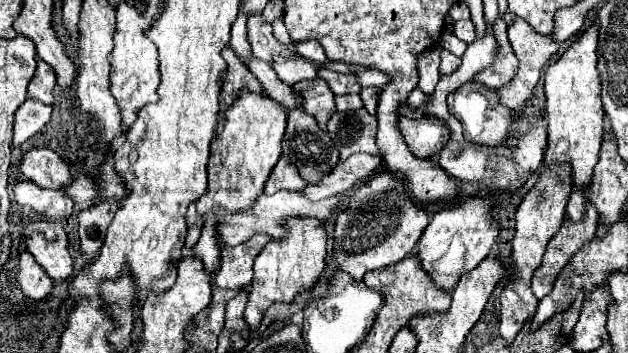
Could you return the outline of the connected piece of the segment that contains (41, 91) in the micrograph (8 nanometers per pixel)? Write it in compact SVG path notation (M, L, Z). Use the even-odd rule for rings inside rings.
M38 59L36 73L28 85L28 97L50 105L54 101L54 87L56 87L54 69L48 63L44 63L42 59Z

